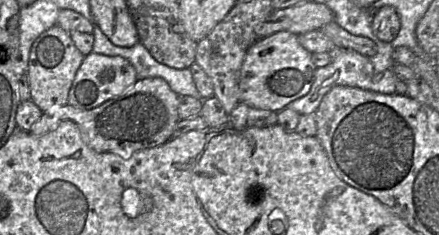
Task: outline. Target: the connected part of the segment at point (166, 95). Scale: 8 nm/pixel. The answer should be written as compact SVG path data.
M163 78L138 79L126 92L91 110L71 105L52 107L42 113L29 132L41 136L57 128L60 122L73 121L80 129L85 144L96 152L131 154L158 147L171 139L178 114L179 95Z

